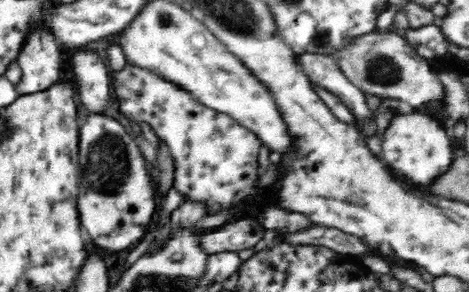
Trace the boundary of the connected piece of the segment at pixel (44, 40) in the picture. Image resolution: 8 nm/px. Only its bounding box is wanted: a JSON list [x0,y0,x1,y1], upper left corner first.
[16,33,64,95]

